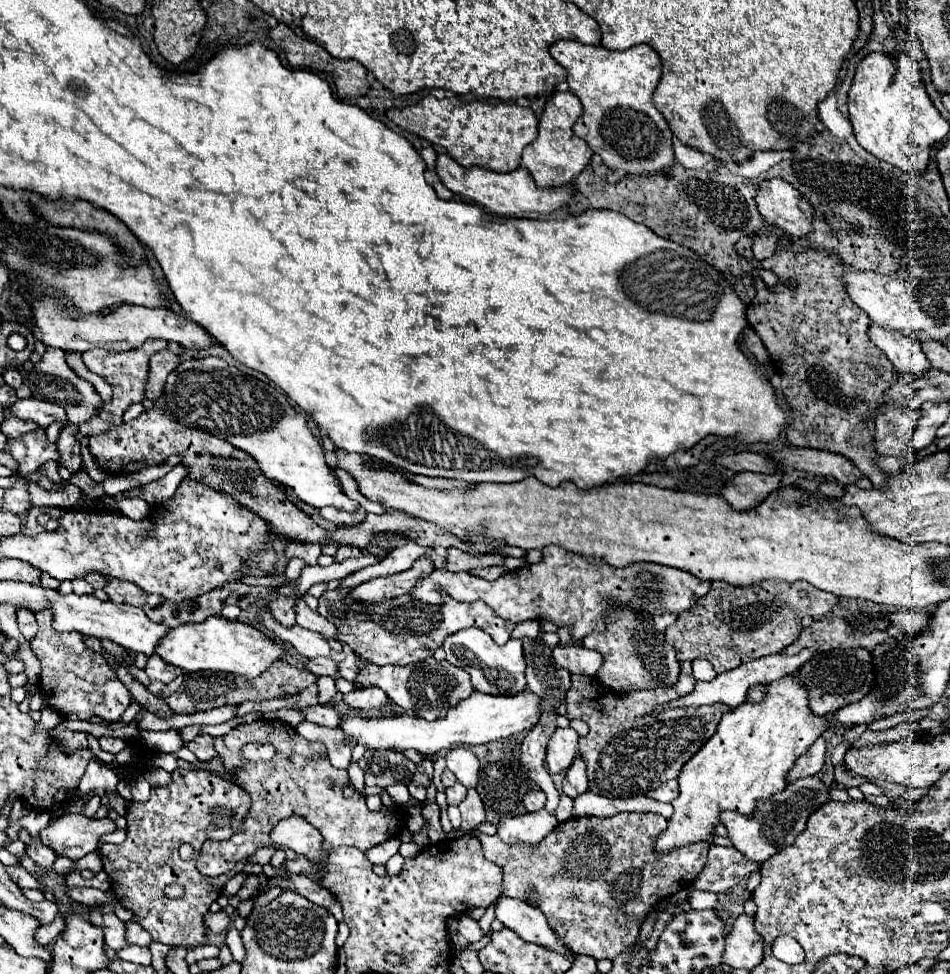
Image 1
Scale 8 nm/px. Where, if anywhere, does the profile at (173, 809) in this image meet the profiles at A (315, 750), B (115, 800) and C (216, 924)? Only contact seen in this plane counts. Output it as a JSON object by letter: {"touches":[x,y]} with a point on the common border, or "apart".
{"A":{"touches":[227,838]},"B":{"touches":[126,809]},"C":{"touches":[205,922]}}

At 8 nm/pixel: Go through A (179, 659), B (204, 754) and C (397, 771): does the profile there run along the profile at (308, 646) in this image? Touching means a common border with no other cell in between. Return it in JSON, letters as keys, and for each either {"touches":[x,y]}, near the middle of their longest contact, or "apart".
{"A":{"touches":[274,637]},"B":"apart","C":"apart"}

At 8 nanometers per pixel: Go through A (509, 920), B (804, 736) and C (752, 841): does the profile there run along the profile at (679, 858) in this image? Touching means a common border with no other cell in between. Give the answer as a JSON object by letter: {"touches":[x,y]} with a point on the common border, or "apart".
{"A":{"touches":[543,915]},"B":{"touches":[675,848]},"C":"apart"}

